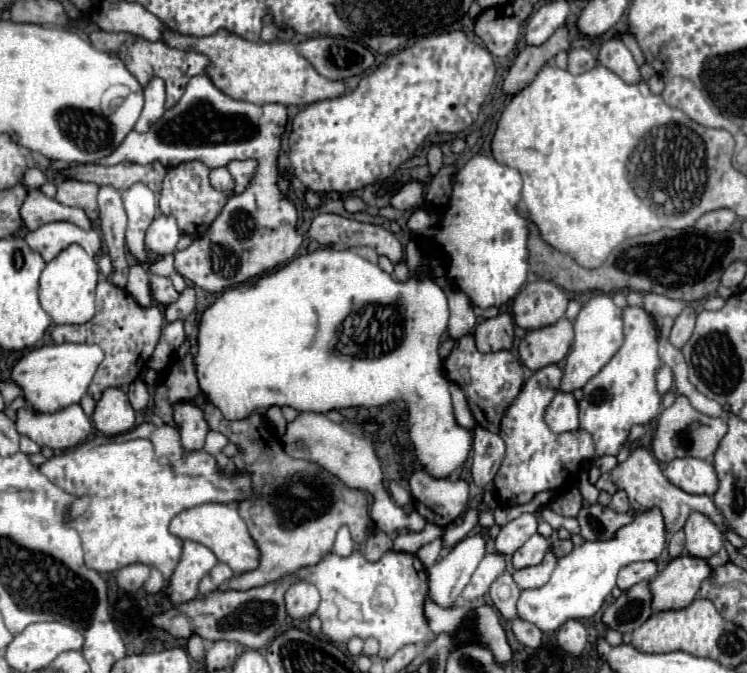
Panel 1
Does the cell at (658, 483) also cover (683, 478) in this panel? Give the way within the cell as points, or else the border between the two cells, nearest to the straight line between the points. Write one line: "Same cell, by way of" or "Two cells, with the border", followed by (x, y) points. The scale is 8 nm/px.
Two cells, with the border (663, 467), (666, 478), (680, 488), (680, 490), (684, 490), (688, 494), (713, 497)

